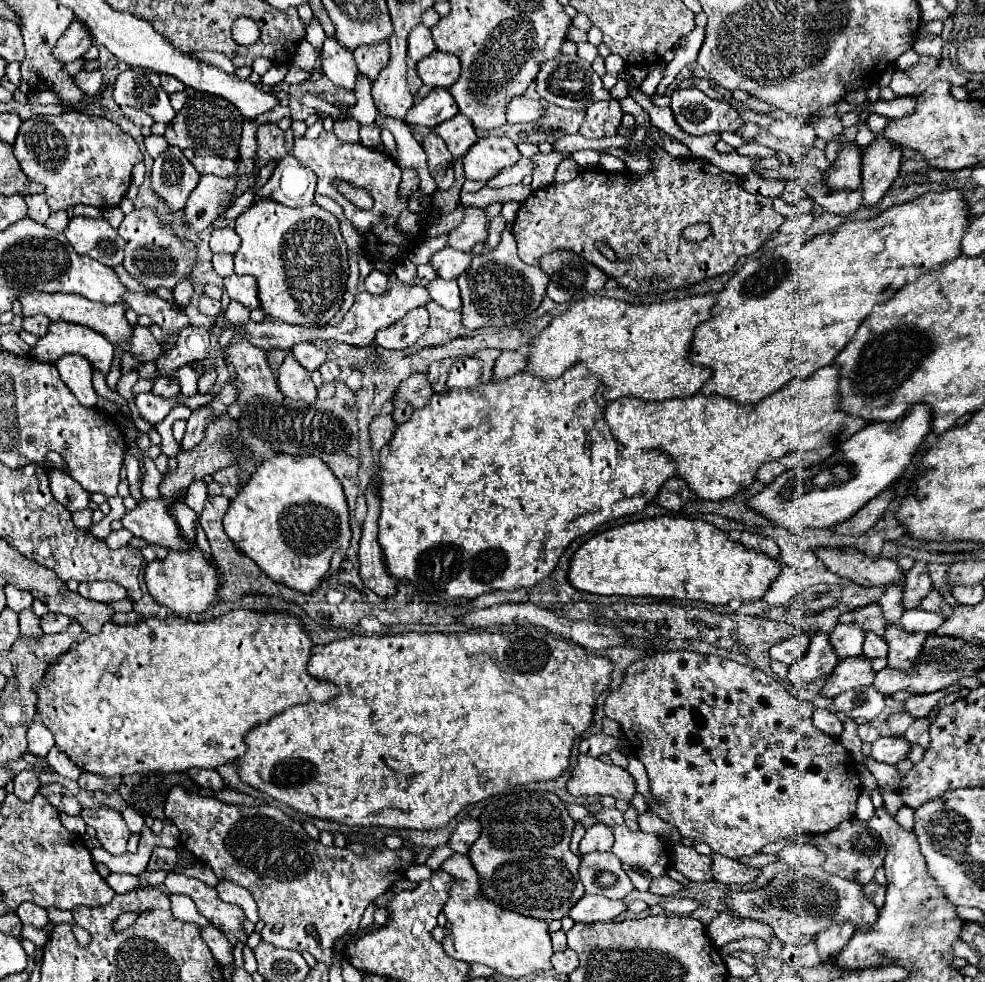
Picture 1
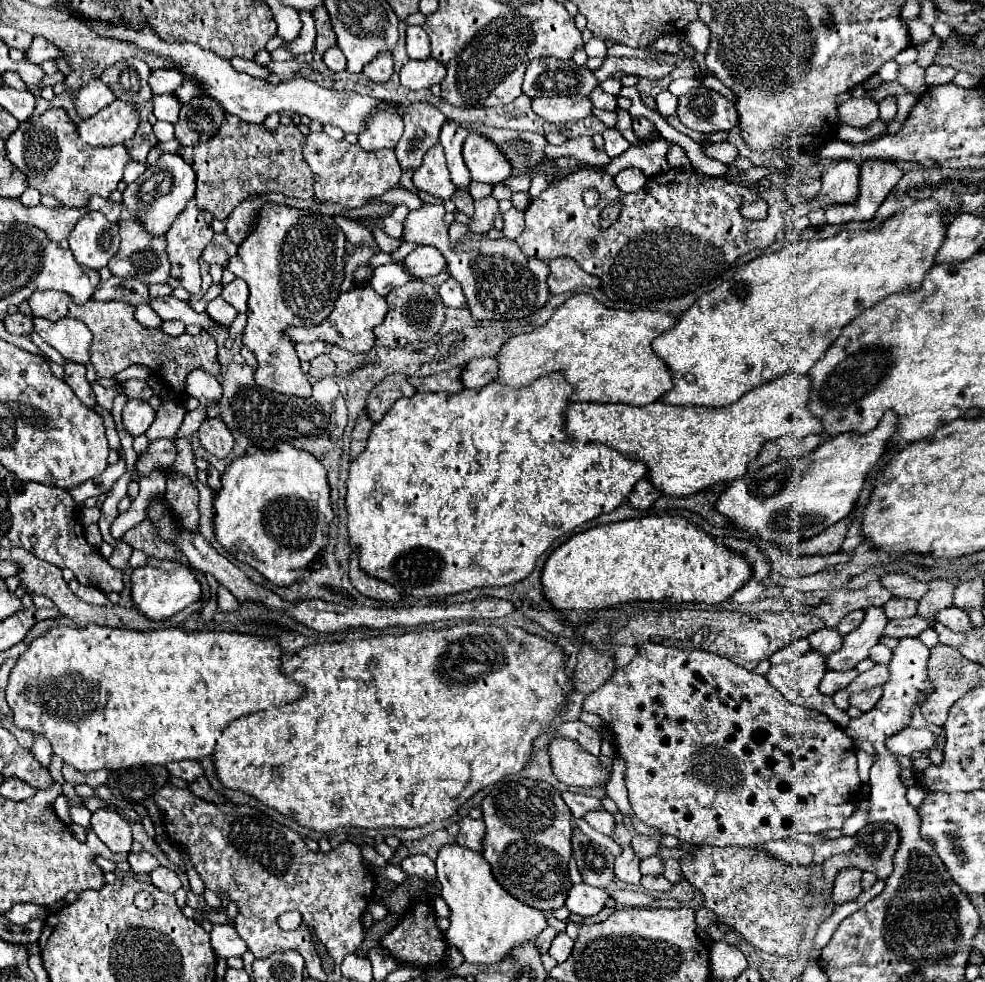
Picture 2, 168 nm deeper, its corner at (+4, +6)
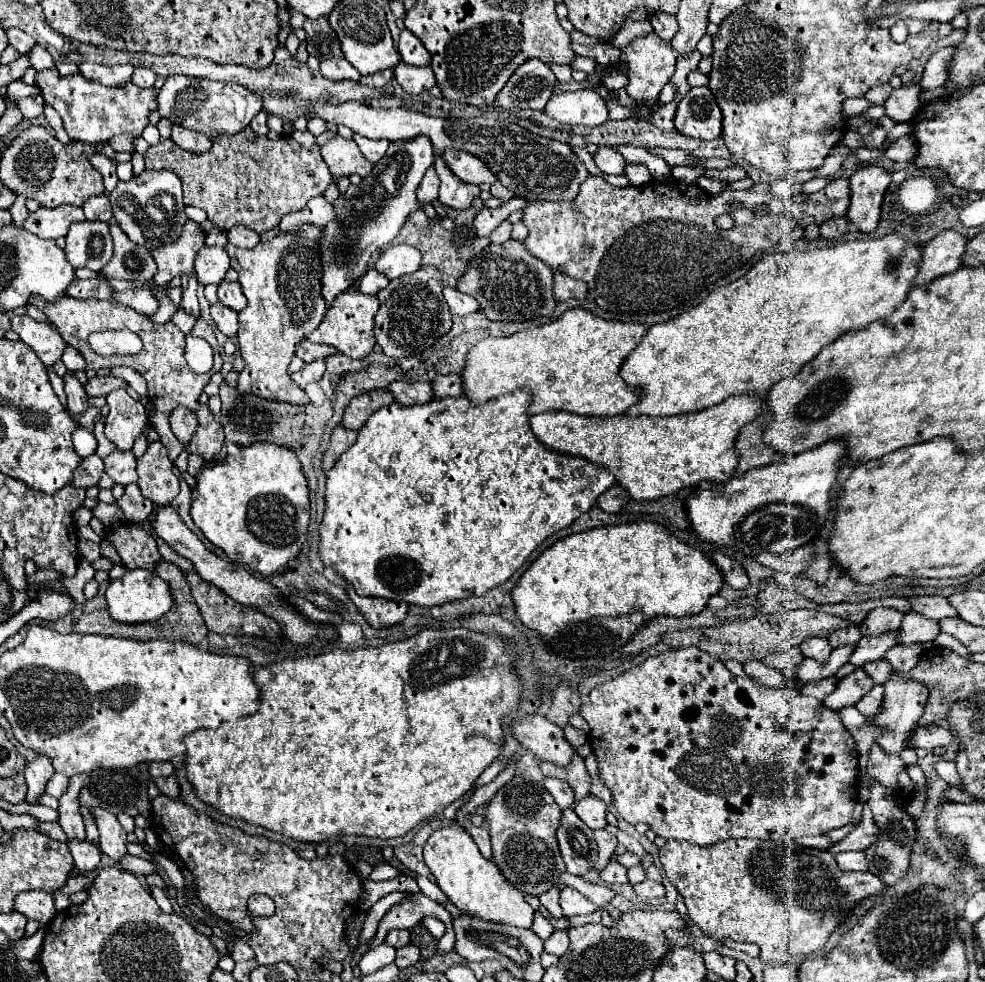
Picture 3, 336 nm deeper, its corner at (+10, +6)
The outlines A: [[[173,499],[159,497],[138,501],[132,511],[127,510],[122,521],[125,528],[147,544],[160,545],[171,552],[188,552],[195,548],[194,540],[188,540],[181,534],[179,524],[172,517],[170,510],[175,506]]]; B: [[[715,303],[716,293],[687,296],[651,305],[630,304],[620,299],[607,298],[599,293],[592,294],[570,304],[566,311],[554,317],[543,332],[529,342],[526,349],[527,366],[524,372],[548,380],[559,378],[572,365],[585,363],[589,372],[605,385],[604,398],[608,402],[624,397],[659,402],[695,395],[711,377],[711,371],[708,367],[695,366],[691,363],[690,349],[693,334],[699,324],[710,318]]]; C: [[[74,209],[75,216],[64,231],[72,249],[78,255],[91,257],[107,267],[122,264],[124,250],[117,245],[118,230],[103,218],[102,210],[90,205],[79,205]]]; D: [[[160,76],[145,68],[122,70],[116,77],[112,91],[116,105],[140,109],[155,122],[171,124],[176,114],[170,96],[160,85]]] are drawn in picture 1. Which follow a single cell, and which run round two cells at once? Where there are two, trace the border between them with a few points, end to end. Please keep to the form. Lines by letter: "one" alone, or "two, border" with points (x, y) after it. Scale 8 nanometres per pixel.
A: one
B: one
C: two, border (75, 216), (89, 218), (102, 218)
D: one

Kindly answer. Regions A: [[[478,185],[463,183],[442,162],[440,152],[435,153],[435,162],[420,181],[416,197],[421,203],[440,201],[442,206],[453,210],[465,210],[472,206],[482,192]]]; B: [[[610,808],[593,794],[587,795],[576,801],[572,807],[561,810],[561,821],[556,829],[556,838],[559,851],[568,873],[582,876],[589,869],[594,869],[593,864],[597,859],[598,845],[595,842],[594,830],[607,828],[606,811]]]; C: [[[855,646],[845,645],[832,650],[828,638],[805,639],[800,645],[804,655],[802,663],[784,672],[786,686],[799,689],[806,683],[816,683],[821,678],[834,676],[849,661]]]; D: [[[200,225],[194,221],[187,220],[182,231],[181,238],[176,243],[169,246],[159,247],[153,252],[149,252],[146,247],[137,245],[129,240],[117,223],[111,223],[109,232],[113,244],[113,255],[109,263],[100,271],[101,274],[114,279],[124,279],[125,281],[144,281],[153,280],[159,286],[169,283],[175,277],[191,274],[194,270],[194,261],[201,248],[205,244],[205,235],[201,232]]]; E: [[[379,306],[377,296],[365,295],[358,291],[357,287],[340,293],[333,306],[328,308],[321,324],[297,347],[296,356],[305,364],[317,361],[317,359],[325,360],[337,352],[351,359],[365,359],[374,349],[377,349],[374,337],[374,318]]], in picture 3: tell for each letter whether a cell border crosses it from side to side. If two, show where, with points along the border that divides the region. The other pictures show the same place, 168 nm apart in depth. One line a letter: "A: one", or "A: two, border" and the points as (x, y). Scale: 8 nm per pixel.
A: two, border (432, 166), (439, 180), (437, 186), (438, 199)
B: two, border (571, 808), (580, 820), (593, 830)
C: two, border (832, 650), (828, 658), (823, 662), (818, 662), (808, 657), (804, 658)
D: two, border (152, 252), (152, 259), (156, 265), (152, 278)
E: two, border (306, 340), (329, 344), (338, 351)

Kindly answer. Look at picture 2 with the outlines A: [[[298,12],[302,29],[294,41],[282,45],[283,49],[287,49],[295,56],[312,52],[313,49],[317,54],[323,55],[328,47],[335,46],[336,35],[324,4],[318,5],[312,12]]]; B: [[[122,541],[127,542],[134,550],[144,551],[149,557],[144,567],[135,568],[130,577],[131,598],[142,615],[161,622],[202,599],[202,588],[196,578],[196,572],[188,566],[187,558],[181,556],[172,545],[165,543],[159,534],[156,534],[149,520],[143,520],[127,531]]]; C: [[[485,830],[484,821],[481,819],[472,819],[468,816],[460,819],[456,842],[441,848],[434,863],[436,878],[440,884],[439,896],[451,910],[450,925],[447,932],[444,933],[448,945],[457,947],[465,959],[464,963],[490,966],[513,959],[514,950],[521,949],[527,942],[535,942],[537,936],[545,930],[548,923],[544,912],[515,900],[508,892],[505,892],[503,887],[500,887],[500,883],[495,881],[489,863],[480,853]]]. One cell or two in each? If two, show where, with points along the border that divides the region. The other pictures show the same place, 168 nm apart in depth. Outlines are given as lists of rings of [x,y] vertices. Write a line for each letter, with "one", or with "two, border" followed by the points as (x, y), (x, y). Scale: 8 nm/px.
A: two, border (311, 12), (310, 15), (315, 26), (314, 48)
B: two, border (149, 558), (151, 556), (171, 558), (187, 565)
C: two, border (456, 842), (468, 848), (479, 852)

